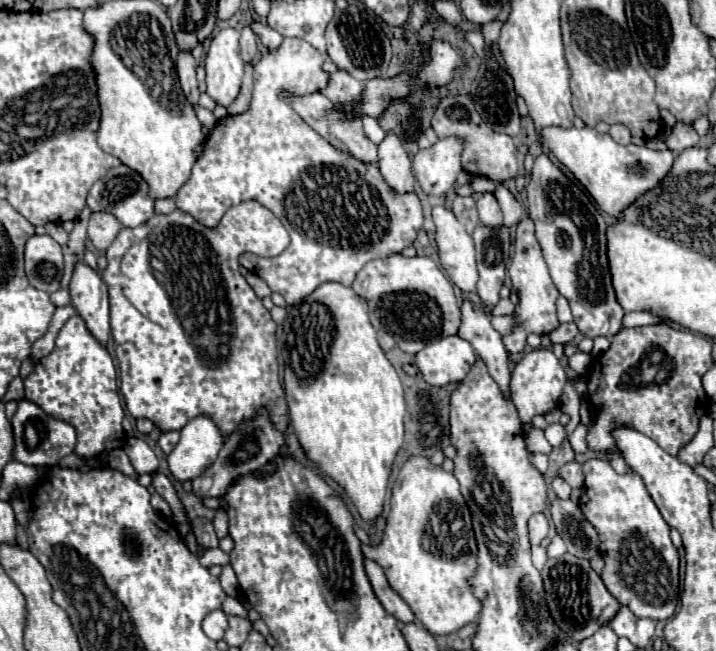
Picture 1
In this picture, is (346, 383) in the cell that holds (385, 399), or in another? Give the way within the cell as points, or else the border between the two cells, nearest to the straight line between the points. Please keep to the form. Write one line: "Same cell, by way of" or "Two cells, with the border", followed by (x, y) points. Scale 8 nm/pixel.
Same cell, by way of (364, 388)

